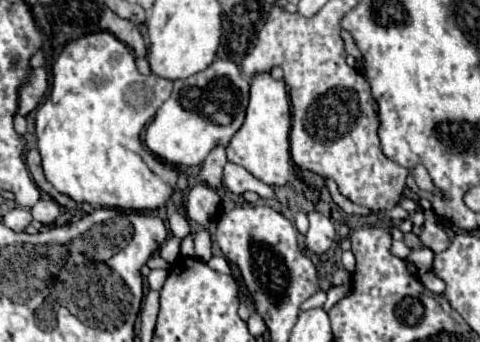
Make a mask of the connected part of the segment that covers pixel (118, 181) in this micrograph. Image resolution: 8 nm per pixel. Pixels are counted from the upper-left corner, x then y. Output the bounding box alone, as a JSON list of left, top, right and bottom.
[36,31,180,211]

